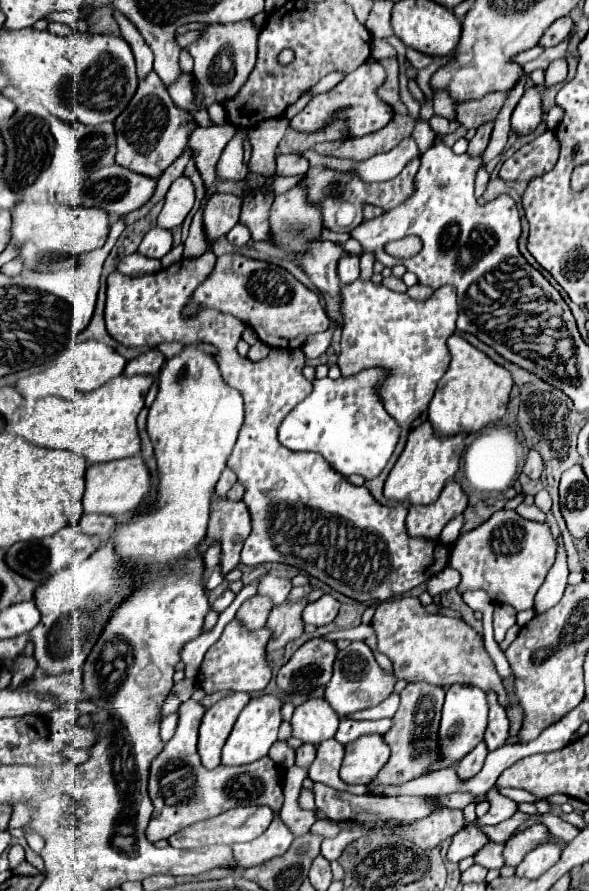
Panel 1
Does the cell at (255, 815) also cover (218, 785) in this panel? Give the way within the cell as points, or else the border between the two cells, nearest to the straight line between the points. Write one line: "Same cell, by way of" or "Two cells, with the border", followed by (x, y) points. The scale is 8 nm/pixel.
Two cells, with the border (183, 827), (213, 818), (226, 810), (230, 810), (230, 808), (244, 805), (248, 802), (257, 803), (257, 805), (270, 805), (274, 810), (279, 811)

